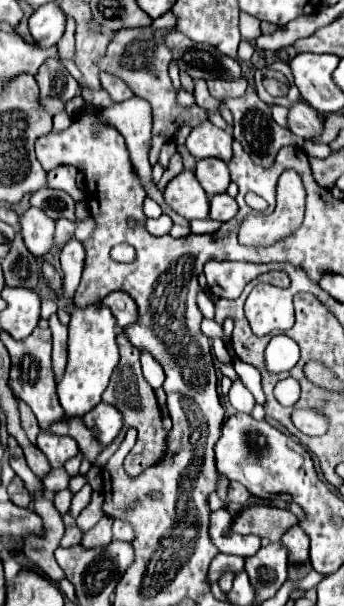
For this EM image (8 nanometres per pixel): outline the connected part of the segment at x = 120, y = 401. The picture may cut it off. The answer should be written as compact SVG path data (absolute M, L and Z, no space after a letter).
M118 328L116 334L118 334L116 342L118 342L118 348L120 348L120 362L118 362L118 366L116 366L112 378L110 378L110 384L108 384L102 400L108 402L108 404L114 404L122 412L124 430L128 430L128 428L138 430L138 442L124 460L126 472L130 476L136 476L138 472L142 472L142 468L148 468L148 464L154 464L154 462L160 460L162 452L166 450L166 430L162 428L162 414L160 414L154 390L146 382L146 378L142 376L142 370L140 370L140 350L130 344L124 330Z

